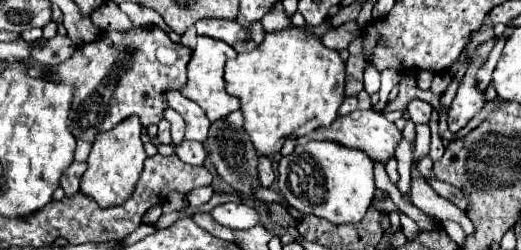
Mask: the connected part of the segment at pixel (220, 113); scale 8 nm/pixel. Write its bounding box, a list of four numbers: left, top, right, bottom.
[181,35,241,121]

